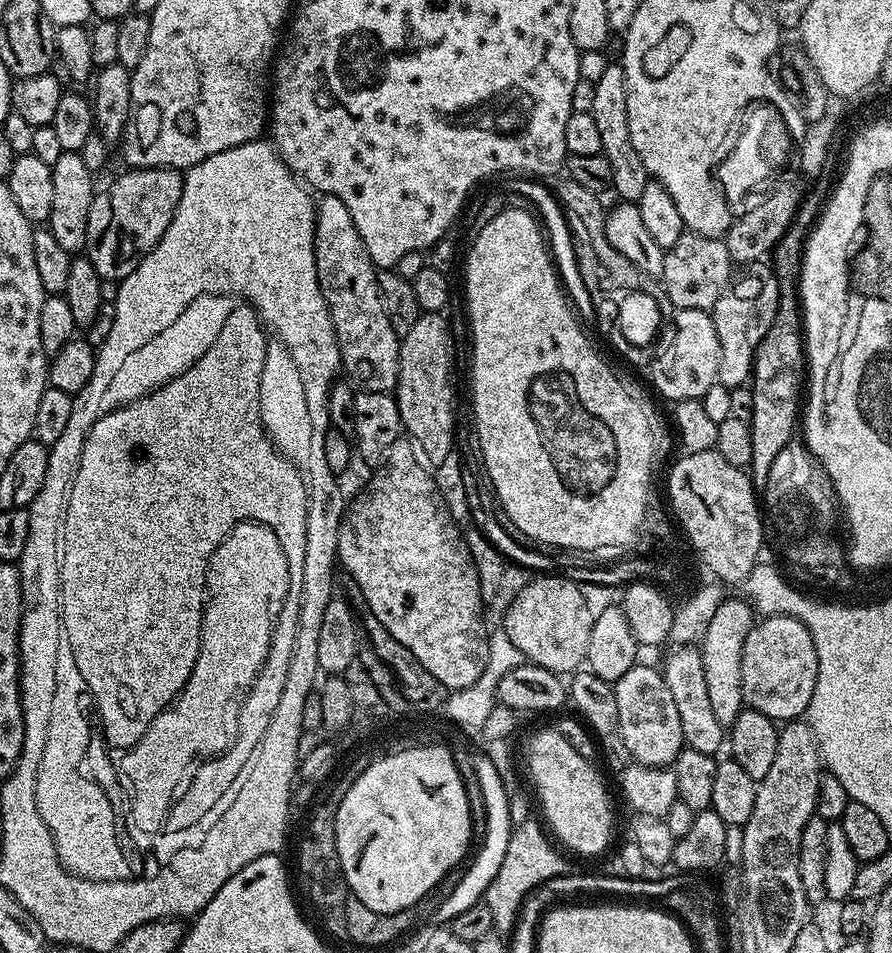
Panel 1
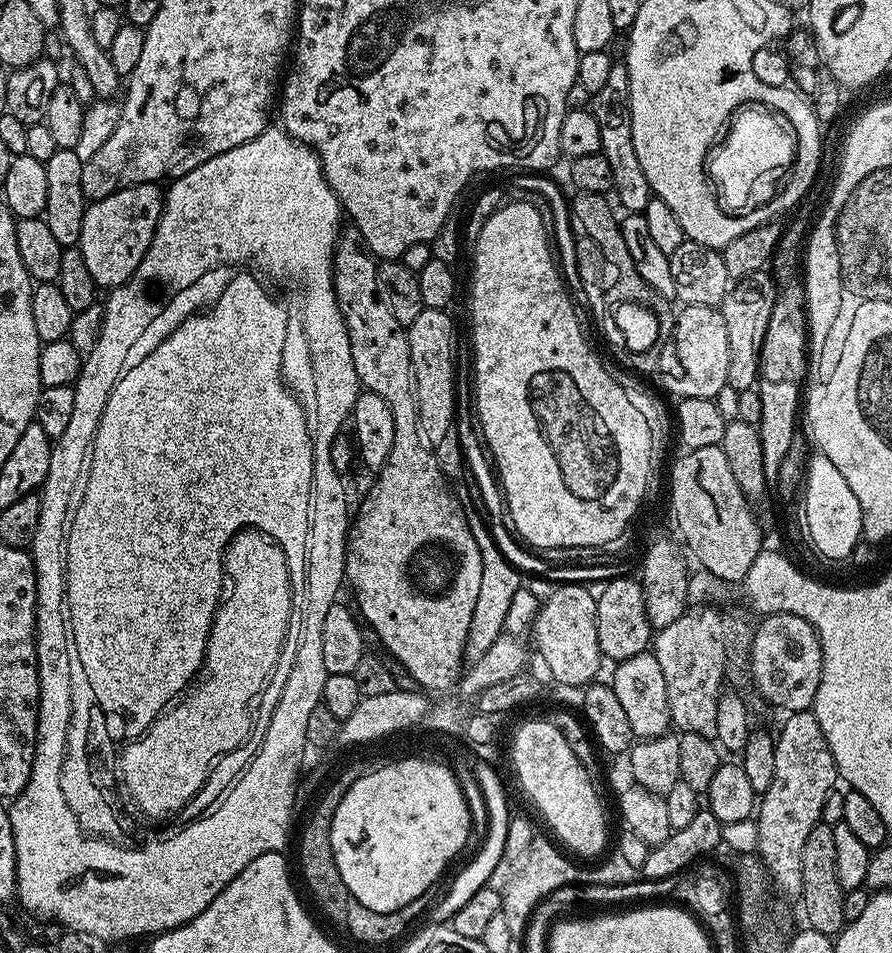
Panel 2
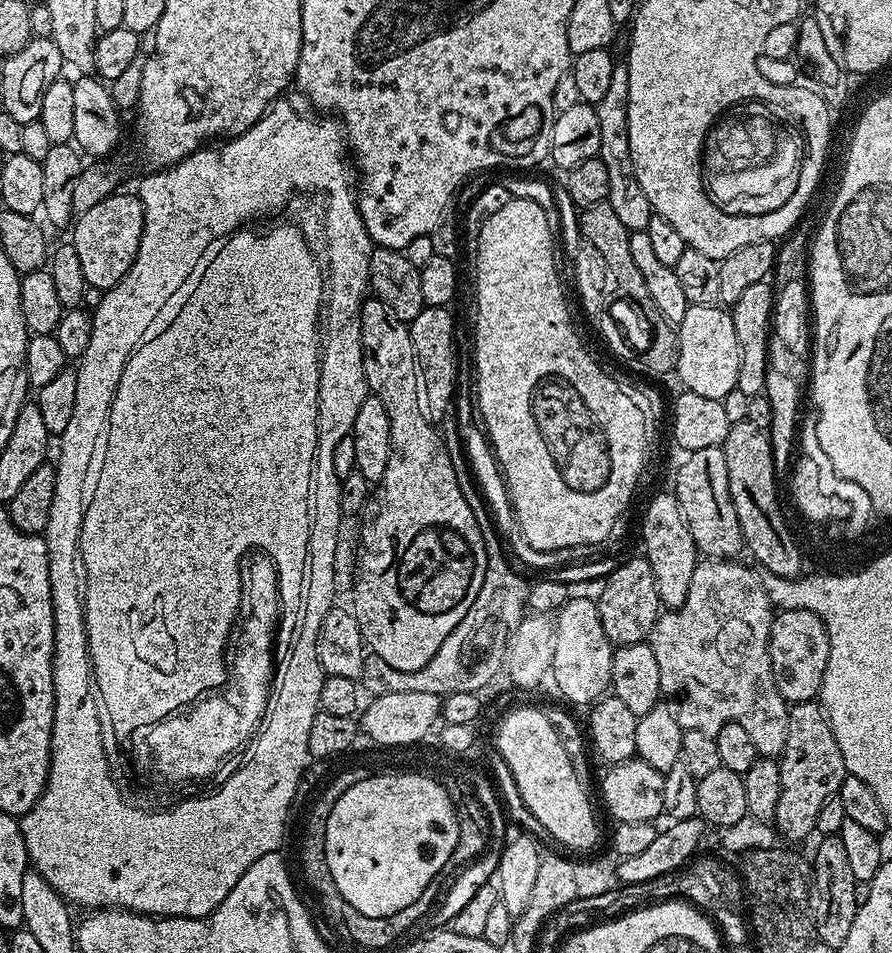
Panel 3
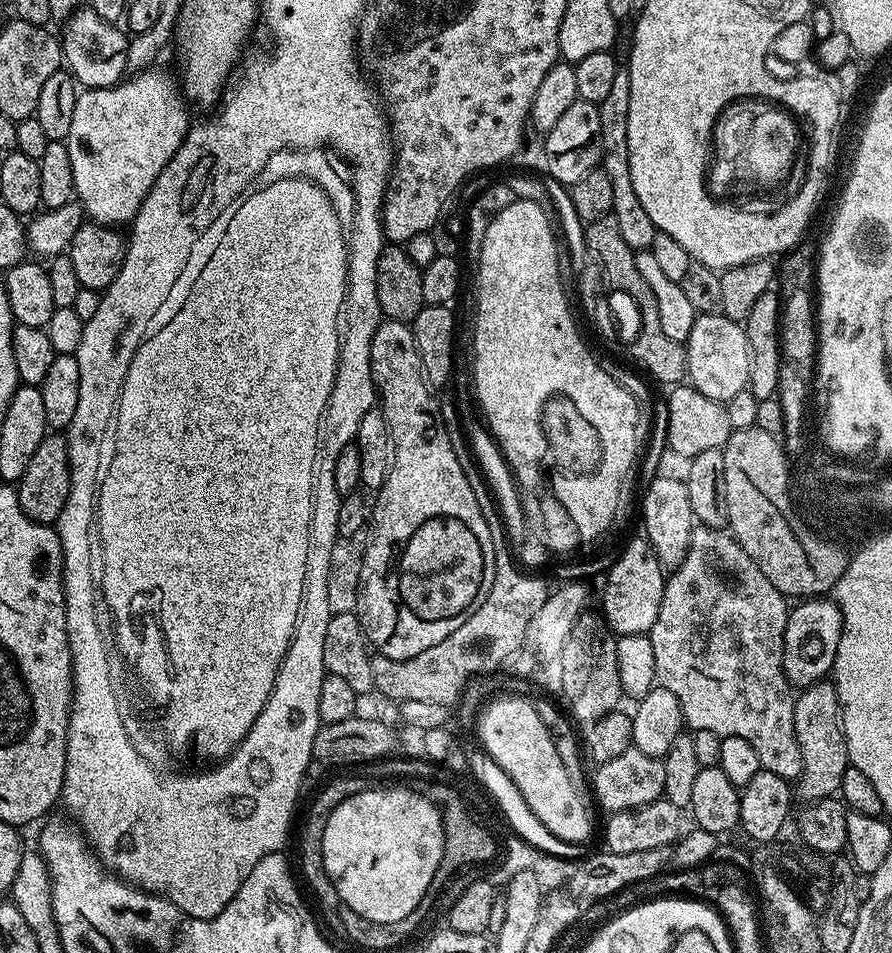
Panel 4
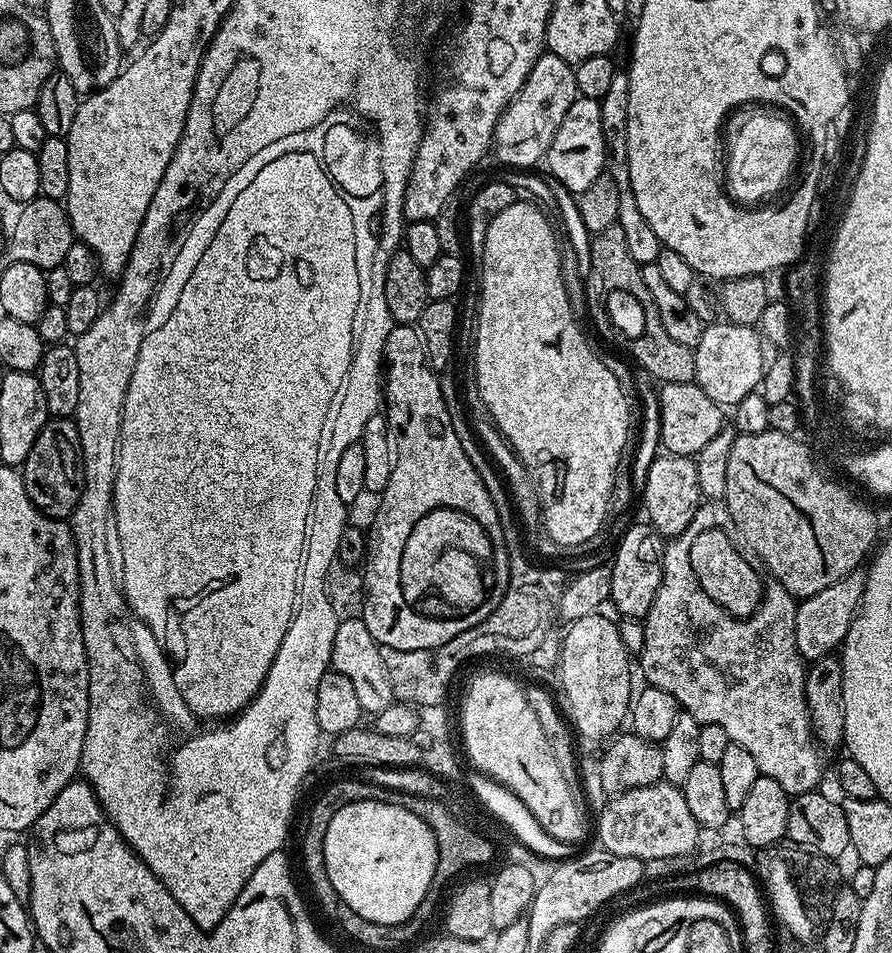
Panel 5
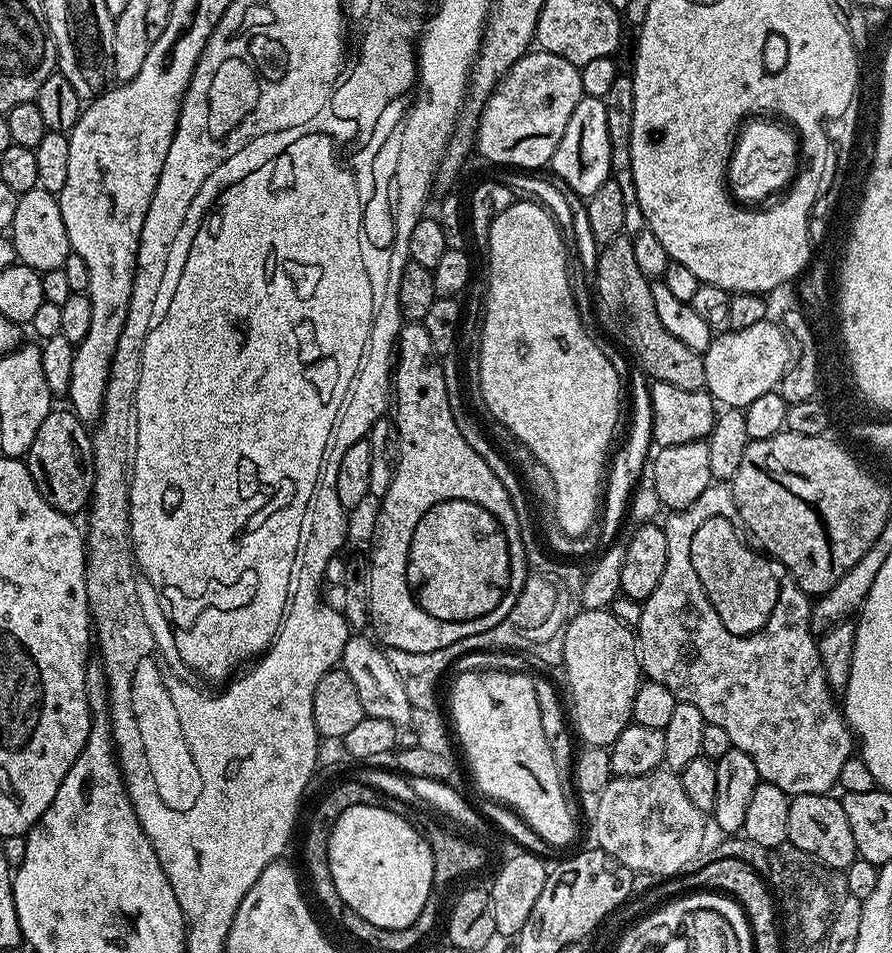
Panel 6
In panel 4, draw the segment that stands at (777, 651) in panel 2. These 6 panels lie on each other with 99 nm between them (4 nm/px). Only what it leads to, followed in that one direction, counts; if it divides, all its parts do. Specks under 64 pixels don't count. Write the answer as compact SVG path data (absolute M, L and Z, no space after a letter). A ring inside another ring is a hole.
M804 598L791 609L784 635L784 673L797 689L809 688L814 682L825 679L834 666L838 642L842 638L842 614L831 598Z

